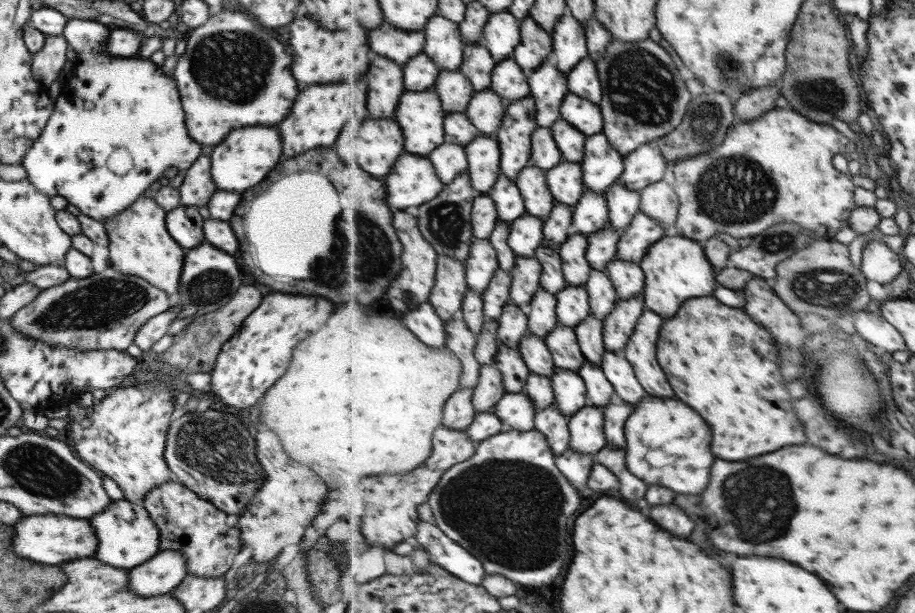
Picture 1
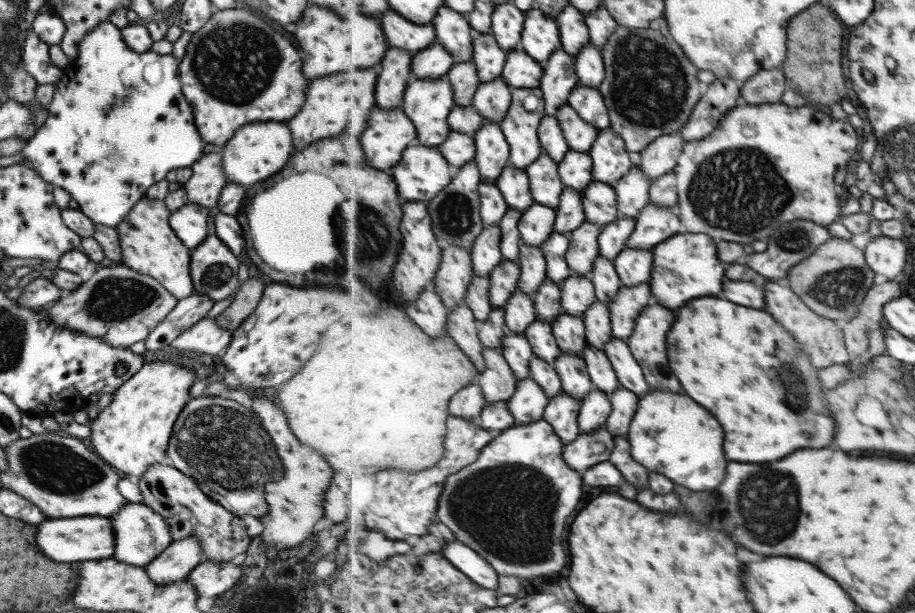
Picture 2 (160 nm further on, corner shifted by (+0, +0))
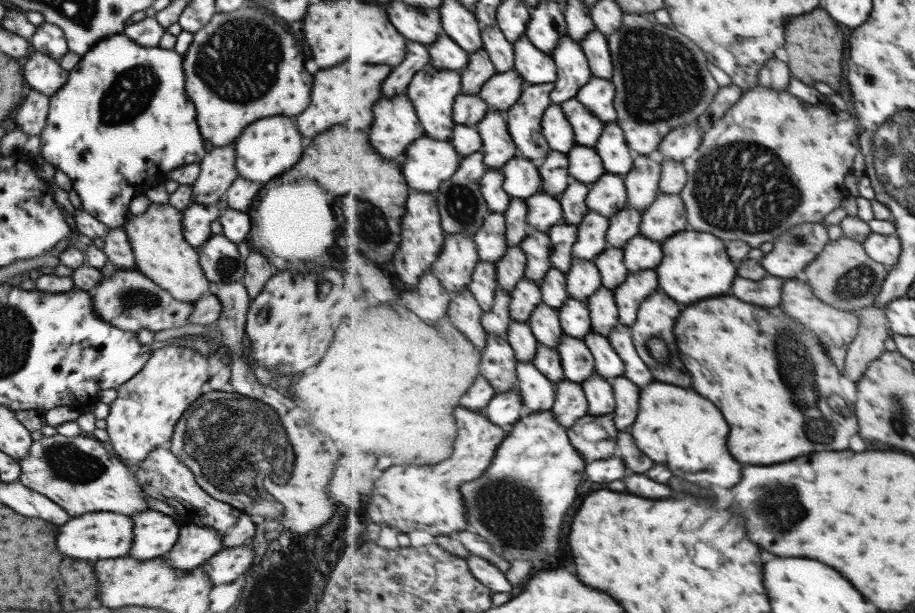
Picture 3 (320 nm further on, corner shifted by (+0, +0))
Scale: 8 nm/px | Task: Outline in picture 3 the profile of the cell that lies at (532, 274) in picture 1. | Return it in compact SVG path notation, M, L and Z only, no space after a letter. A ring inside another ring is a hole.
M531 229L520 246L528 256L526 277L541 286L543 279L552 267L550 259L552 242L550 235Z

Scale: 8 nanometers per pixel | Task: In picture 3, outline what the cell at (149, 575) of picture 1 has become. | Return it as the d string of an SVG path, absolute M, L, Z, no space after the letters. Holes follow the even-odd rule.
M183 525L175 544L162 557L172 569L193 570L222 549L221 539L212 528Z

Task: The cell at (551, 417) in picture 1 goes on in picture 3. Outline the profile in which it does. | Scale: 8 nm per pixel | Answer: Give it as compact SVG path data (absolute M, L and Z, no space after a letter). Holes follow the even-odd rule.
M567 378L558 382L556 401L552 411L556 414L561 426L565 426L565 430L571 430L577 421L590 412L590 403L584 386Z

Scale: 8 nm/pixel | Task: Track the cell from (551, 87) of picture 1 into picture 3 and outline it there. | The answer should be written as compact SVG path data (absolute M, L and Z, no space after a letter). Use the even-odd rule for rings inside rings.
M569 35L559 41L552 55L558 66L559 78L551 98L555 104L562 105L577 97L577 93L592 80L594 74L582 41L573 40Z

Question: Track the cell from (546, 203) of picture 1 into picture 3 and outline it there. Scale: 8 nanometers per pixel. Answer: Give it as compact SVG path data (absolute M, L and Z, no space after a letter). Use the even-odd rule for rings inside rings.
M551 150L540 166L543 184L541 190L560 198L570 185L570 155L560 150Z

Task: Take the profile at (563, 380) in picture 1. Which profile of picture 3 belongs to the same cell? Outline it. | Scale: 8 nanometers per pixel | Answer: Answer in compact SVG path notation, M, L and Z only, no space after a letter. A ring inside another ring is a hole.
M564 335L557 349L567 379L583 384L596 373L596 358L584 339Z

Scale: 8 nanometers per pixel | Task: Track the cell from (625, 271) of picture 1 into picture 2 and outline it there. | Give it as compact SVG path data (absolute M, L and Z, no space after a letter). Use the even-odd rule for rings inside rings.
M628 247L619 253L614 263L623 286L649 283L654 272L654 252Z

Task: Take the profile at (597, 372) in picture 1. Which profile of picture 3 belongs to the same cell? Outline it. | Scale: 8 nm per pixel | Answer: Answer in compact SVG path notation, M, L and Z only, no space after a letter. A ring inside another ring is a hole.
M591 331L584 341L596 358L596 372L603 378L609 380L625 374L626 366L621 360L621 353L614 348L610 337Z

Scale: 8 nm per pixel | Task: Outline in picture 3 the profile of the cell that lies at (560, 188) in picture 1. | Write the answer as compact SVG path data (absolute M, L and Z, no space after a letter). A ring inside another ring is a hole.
M575 145L569 152L572 180L591 185L608 172L602 156L595 147Z

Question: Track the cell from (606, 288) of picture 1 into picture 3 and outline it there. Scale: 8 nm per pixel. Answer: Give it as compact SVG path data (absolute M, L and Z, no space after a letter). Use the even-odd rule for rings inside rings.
M609 246L593 260L601 271L604 286L611 290L615 291L629 276L630 270L624 263L624 256L624 249Z

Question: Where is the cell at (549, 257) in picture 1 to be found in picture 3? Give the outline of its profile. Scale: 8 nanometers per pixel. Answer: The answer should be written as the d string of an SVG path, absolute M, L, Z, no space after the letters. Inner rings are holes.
M561 222L550 230L552 242L551 262L553 267L557 267L567 274L572 267L574 259L573 247L579 236L578 226Z

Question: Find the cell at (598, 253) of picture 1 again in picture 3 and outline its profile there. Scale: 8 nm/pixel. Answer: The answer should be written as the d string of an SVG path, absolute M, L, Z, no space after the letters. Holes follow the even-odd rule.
M627 206L610 218L607 240L611 247L624 249L632 238L640 235L643 212Z

